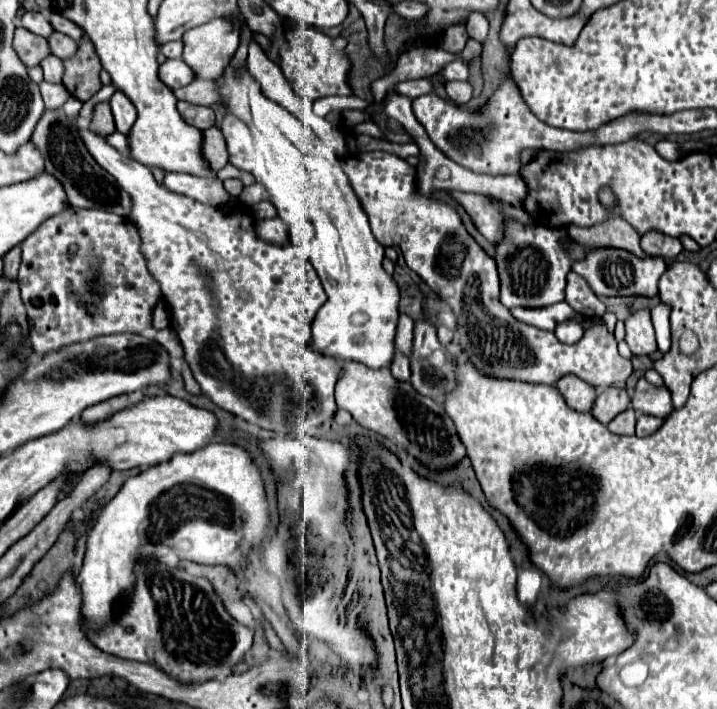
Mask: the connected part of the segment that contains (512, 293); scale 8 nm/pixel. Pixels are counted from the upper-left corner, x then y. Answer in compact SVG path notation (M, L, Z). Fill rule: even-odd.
M506 221L504 235L496 243L496 269L500 273L500 303L508 309L540 309L564 301L566 275L576 261L584 259L584 247L572 243L568 231L546 225L520 225ZM570 241L570 245L568 245Z

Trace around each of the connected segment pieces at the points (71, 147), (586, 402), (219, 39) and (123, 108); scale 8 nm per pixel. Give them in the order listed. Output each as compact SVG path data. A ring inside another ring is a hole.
M46 109L34 129L32 143L44 153L46 173L52 173L62 185L64 193L68 193L68 203L74 207L94 207L102 211L116 213L120 217L128 217L130 213L130 195L122 191L122 187L110 177L106 169L92 161L88 149L84 149L84 141L80 141L80 133L76 133L78 117L66 115L62 109Z
M566 375L556 383L558 393L564 397L564 401L576 409L576 411L590 411L596 399L596 389L588 387L586 381L582 381L576 375Z
M224 17L186 31L182 41L182 59L198 79L216 79L240 45L236 29Z
M116 91L110 99L110 107L112 107L112 113L114 113L114 123L116 123L116 131L122 133L122 135L128 135L128 129L132 129L134 121L136 121L136 107L132 105L132 101Z

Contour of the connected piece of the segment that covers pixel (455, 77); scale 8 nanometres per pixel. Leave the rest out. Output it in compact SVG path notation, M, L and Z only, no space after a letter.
M464 61L448 63L444 69L438 71L438 75L442 77L442 83L448 83L448 81L468 81L468 77L470 77L468 65Z

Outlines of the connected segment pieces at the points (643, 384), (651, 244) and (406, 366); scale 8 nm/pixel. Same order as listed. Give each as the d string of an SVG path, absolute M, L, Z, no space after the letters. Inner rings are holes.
M638 379L632 395L632 409L644 415L654 415L664 419L672 411L670 391L666 387L656 389L646 379Z
M646 233L642 239L640 239L640 247L646 255L650 257L662 257L662 259L674 259L680 255L682 251L682 243L674 237L666 237L662 233Z
M396 353L392 365L390 365L392 375L398 377L398 381L408 381L410 379L410 359L402 353Z

